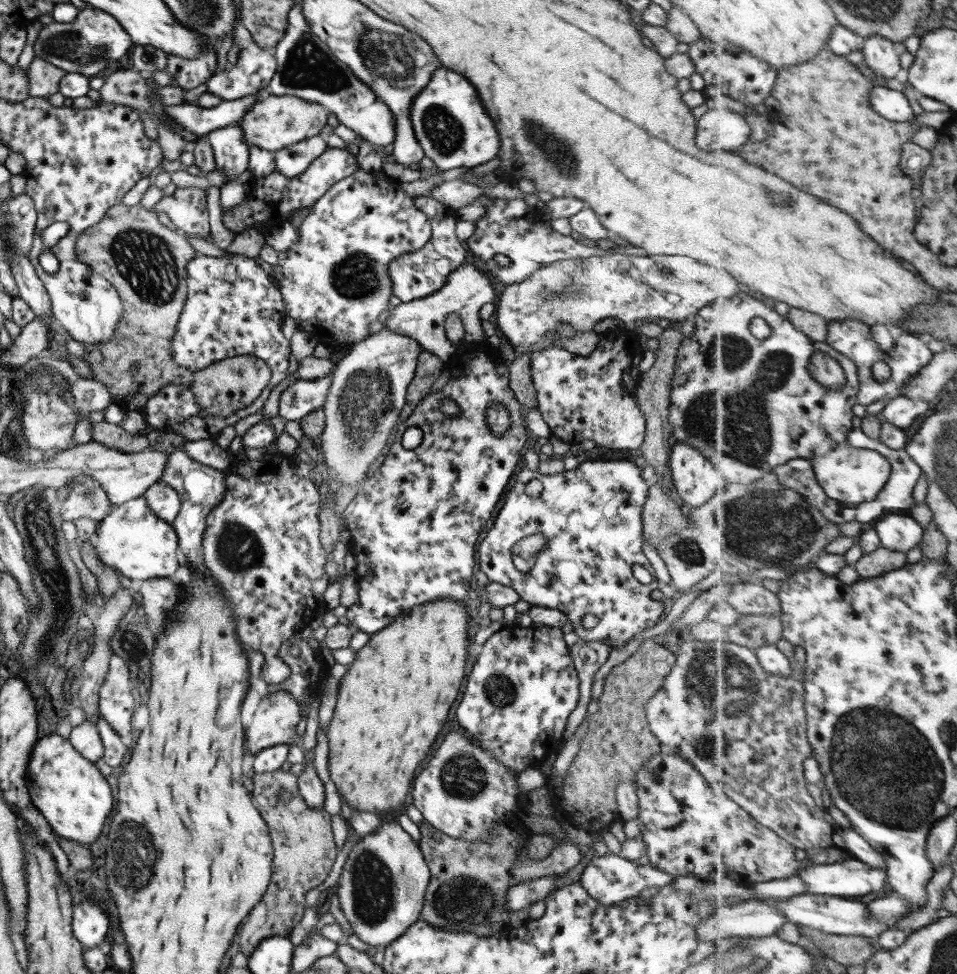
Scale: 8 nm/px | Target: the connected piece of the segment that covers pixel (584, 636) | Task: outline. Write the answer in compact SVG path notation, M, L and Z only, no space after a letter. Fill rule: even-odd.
M625 459L582 461L575 468L554 475L543 475L538 470L524 468L517 474L508 492L505 492L503 505L497 510L493 525L485 532L485 538L477 548L479 570L489 581L510 586L517 592L518 598L530 606L554 608L565 614L567 629L573 630L581 641L603 641L612 650L623 645L637 632L651 628L660 620L663 604L651 596L651 592L661 584L653 576L653 569L641 551L641 506L645 502L648 487L639 475L640 470L633 461ZM529 480L539 480L542 484L542 491L537 498L531 498L524 492ZM537 533L546 539L545 549L537 552L535 562L527 572L519 572L512 563L510 550L524 536ZM633 564L640 564L653 576L648 584L641 584L633 577ZM585 614L597 618L597 625L590 630L581 627L581 618Z

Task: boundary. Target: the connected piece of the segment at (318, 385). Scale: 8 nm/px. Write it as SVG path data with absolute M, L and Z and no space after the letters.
M331 372L315 380L298 378L281 392L278 416L281 419L298 422L313 410L321 409L329 386L331 386Z

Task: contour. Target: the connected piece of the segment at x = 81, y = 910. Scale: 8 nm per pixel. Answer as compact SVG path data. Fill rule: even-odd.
M85 899L72 907L70 927L73 937L83 948L90 949L104 946L103 940L109 930L109 920L99 902Z

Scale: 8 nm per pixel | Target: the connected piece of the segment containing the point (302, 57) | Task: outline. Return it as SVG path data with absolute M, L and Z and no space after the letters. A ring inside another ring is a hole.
M295 3L289 9L287 28L272 51L276 67L265 88L265 95L291 95L321 105L327 112L335 115L339 124L352 129L367 142L377 145L393 144L395 122L387 104L371 92L371 87L355 78L351 70L335 58L328 46L309 30L299 4Z

